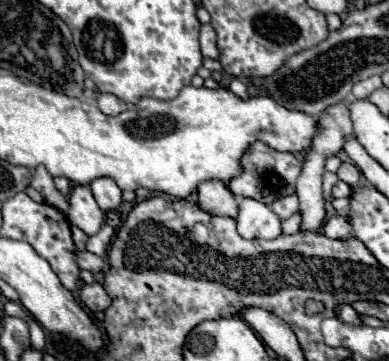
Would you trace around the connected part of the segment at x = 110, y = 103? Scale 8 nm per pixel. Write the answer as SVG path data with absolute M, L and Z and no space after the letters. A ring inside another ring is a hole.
M99 94L99 96L97 96L97 108L99 108L103 114L115 116L115 114L127 110L127 104L125 104L123 100L119 100L117 96L113 96L113 94Z

